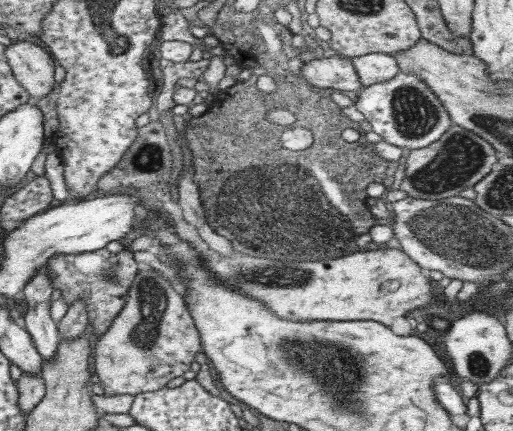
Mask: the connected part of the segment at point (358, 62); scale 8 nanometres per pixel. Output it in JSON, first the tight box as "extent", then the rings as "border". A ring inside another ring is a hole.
{"extent":[351,53,399,87],"border":[[[371,53],[361,57],[351,57],[361,85],[365,87],[385,82],[399,73],[395,56],[383,53]]]}

